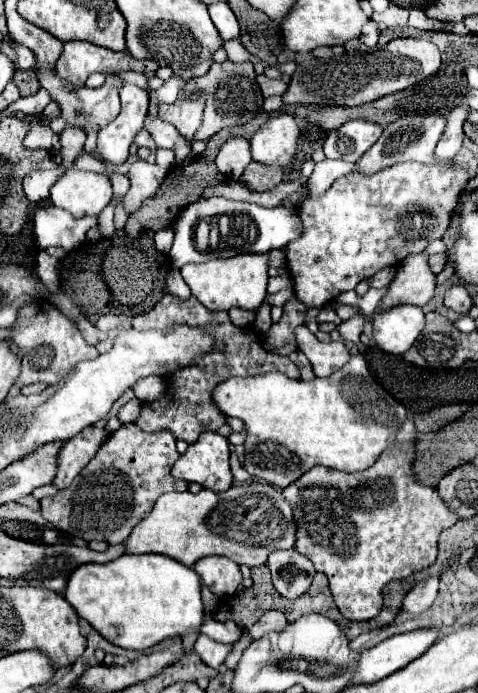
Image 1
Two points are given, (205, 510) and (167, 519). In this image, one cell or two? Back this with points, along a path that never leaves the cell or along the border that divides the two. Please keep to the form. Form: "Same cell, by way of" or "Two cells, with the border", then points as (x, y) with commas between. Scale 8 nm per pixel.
Same cell, by way of (177, 524)

